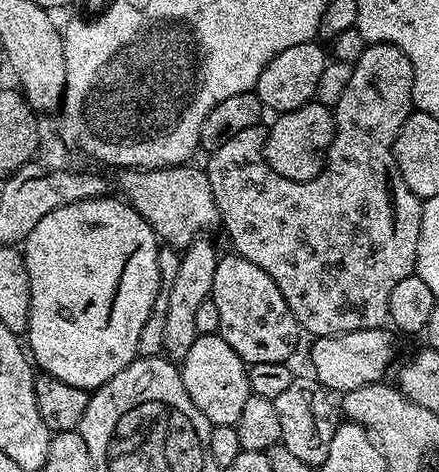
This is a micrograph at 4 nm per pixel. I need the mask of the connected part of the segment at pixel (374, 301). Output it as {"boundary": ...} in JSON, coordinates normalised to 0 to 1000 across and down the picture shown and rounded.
{"boundary":[[[882,89],[841,91],[834,108],[820,119],[820,127],[811,127],[802,138],[806,142],[802,169],[793,169],[793,186],[784,186],[784,203],[774,203],[774,212],[756,227],[761,235],[761,294],[743,326],[743,354],[711,381],[699,386],[656,381],[647,373],[638,373],[638,364],[617,356],[606,343],[601,324],[608,269],[597,263],[574,271],[556,271],[556,280],[528,288],[528,297],[510,297],[510,305],[501,305],[501,314],[476,320],[472,335],[478,337],[465,345],[474,390],[483,390],[483,415],[492,424],[501,479],[503,485],[515,485],[515,496],[524,502],[526,517],[533,519],[526,521],[531,536],[554,544],[556,551],[569,551],[574,559],[583,559],[585,568],[597,568],[626,595],[640,625],[647,627],[647,636],[654,638],[665,665],[679,680],[681,693],[695,706],[699,699],[715,716],[836,699],[838,695],[872,697],[888,672],[884,636],[893,636],[893,610],[902,610],[902,602],[911,593],[920,593],[932,581],[945,578],[948,517],[957,500],[964,422],[943,413],[929,398],[929,390],[920,390],[920,373],[911,373],[907,350],[897,337],[902,288],[911,280],[920,254],[938,237],[943,146],[929,119],[920,119],[920,110],[911,110],[911,102]]]}

